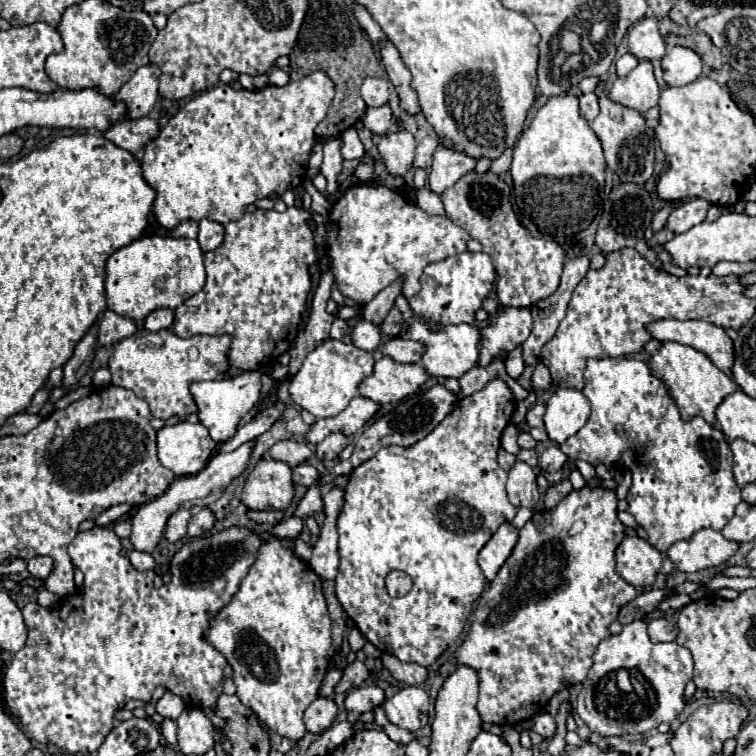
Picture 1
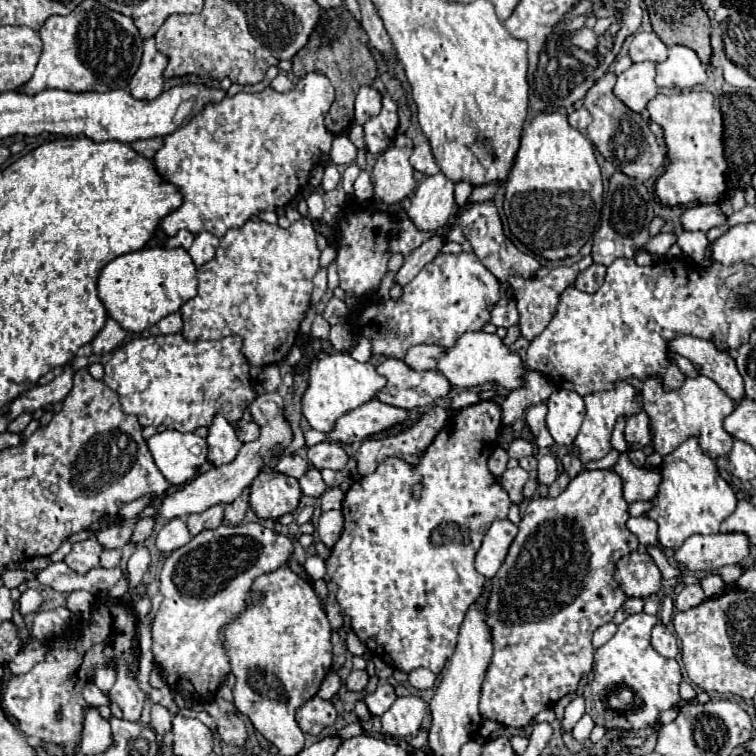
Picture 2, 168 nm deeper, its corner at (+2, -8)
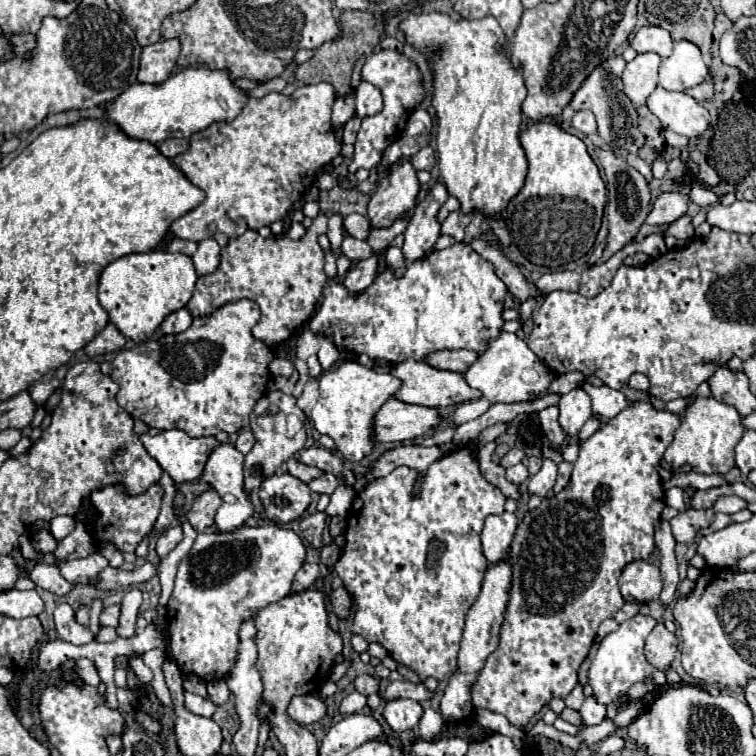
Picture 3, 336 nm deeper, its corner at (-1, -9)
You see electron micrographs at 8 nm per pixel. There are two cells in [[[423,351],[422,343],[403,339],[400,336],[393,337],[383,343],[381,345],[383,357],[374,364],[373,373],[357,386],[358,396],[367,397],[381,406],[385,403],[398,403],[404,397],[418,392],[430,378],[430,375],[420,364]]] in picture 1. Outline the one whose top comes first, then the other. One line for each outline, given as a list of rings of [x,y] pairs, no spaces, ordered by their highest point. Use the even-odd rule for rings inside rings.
[[[400,336],[393,337],[381,345],[383,356],[403,364],[420,363],[423,351],[422,343],[403,339]]]
[[[381,357],[373,373],[357,386],[358,396],[367,397],[381,405],[398,403],[415,394],[430,378],[420,363],[397,363],[389,357]]]

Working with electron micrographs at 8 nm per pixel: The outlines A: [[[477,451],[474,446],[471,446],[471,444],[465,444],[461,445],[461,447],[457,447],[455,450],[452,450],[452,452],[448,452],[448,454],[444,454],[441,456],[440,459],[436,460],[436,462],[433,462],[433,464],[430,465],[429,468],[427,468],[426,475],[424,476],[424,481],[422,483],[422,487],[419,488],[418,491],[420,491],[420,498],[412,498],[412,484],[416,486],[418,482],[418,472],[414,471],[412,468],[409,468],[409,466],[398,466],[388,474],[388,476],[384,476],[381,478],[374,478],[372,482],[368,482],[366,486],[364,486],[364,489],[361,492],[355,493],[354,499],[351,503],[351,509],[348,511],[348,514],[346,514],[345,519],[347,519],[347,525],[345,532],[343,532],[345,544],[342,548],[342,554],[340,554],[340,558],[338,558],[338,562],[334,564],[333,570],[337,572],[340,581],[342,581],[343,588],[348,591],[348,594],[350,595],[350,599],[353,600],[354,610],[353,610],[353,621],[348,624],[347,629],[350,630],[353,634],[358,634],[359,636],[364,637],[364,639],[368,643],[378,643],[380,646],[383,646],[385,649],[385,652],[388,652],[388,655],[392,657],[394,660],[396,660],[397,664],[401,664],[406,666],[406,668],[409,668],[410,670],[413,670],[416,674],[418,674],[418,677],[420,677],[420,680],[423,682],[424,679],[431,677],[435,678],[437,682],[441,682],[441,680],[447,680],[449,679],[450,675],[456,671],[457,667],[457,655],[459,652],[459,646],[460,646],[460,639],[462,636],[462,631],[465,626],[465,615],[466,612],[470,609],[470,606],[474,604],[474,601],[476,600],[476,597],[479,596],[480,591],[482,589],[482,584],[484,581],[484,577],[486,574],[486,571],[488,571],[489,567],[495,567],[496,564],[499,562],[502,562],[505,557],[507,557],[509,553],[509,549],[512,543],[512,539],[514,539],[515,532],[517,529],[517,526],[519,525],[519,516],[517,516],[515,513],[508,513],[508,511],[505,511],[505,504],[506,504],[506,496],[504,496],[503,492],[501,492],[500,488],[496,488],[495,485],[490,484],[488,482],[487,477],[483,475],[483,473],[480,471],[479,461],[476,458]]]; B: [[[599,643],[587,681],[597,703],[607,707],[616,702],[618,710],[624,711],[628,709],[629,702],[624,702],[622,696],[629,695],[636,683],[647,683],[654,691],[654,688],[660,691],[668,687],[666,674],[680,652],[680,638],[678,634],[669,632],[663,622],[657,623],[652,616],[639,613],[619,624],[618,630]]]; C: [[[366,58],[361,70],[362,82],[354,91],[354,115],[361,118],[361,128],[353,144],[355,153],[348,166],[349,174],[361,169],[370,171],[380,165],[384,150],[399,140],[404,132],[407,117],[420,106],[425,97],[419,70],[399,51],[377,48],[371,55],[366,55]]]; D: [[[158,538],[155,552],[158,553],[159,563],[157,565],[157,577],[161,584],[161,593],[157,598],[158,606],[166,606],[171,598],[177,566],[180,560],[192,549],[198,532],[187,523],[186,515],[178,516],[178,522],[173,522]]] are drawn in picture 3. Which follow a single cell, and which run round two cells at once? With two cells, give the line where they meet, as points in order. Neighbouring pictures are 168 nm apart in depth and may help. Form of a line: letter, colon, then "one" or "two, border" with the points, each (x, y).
A: two, border (505, 511), (490, 514), (483, 522), (480, 546), (484, 560), (489, 566)
B: two, border (656, 622), (647, 636), (643, 651), (651, 663), (659, 668), (667, 669)
C: two, border (362, 81), (368, 81), (379, 91), (382, 96), (382, 106), (377, 113), (361, 119)
D: two, border (178, 521), (183, 537), (164, 557), (160, 558)

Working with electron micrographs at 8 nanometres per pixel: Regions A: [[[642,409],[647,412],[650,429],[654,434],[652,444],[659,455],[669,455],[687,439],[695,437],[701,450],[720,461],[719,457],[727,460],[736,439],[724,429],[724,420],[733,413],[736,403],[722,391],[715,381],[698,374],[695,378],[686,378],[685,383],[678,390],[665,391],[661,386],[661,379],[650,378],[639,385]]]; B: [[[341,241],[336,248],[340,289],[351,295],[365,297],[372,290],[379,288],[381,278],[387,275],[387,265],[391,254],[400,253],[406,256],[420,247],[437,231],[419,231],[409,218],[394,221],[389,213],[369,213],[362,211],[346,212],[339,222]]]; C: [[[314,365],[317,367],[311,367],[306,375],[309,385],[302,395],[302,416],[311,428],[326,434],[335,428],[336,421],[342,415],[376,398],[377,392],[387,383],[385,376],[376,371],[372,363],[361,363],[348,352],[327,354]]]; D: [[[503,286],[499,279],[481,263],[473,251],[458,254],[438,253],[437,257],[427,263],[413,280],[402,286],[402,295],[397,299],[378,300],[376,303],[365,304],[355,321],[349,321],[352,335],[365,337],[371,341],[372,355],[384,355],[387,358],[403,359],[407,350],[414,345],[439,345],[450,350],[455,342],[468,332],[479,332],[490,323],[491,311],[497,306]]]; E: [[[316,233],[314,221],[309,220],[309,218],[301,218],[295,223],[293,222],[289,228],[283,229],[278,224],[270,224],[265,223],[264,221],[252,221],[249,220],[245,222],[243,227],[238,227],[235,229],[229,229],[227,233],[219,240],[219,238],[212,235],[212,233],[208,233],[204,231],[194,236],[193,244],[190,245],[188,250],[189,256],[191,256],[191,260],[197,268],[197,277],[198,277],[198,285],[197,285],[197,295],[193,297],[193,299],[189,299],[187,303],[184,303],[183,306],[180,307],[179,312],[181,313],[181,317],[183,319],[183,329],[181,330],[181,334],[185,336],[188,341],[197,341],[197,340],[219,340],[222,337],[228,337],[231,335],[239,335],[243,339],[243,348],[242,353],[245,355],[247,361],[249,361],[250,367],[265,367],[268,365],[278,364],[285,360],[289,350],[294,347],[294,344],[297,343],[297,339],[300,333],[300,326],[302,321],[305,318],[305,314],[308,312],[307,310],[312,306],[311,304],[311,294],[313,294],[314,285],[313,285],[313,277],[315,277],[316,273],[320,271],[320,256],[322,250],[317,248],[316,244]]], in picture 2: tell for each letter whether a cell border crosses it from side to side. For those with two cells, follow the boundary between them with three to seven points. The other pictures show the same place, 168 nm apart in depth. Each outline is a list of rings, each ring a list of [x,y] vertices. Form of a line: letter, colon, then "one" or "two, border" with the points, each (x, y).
A: one
B: one
C: one
D: one
E: two, border (220, 240), (214, 255), (197, 268)

